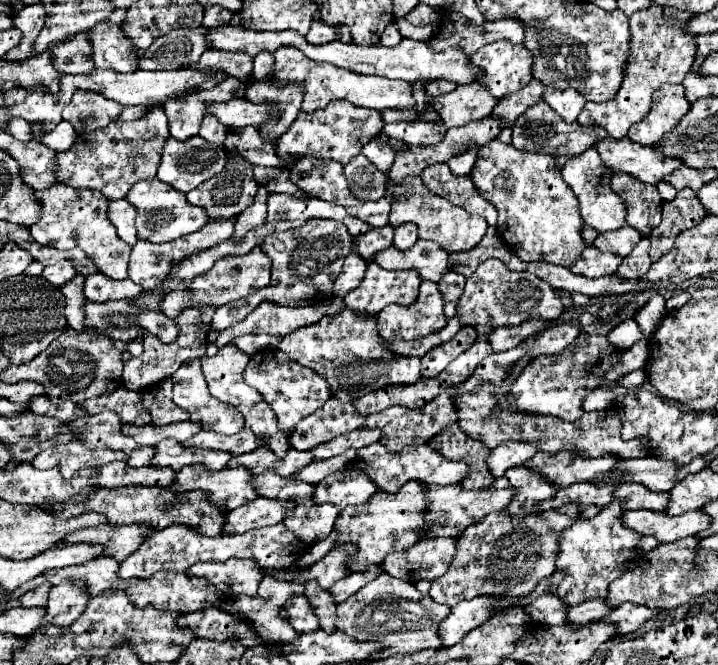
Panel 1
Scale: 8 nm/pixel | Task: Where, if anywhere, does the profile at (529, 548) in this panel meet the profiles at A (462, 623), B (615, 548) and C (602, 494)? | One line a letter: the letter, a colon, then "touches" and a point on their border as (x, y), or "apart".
A: touches (473, 598)
B: touches (558, 543)
C: touches (561, 506)

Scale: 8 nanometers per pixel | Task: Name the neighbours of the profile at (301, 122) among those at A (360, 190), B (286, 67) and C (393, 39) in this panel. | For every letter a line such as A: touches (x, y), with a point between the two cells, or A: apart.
A: touches (351, 158)
B: touches (344, 100)
C: apart

